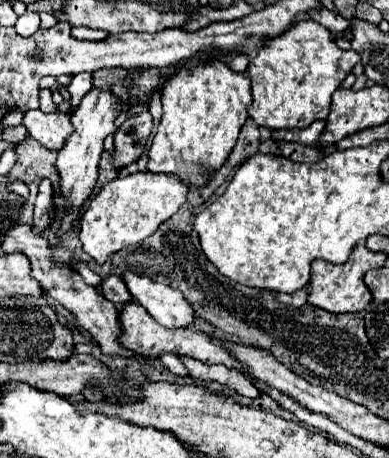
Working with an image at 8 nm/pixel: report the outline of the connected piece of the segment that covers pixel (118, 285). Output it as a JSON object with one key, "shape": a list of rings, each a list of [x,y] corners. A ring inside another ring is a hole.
{"shape":[[[117,275],[105,277],[105,279],[101,281],[101,287],[99,287],[99,289],[101,289],[101,293],[105,295],[105,299],[109,299],[109,301],[115,303],[115,305],[121,305],[121,303],[129,303],[129,301],[131,301],[123,279],[117,277]]]}

